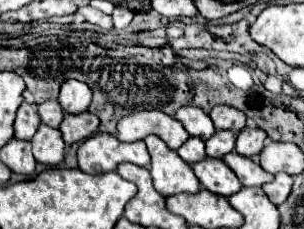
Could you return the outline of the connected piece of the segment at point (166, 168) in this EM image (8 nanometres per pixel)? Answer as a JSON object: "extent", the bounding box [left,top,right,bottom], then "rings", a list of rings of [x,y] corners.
{"extent":[145,135,201,197],"rings":[[[149,135],[145,139],[149,155],[151,155],[151,177],[155,189],[169,197],[177,193],[197,193],[201,189],[199,179],[195,177],[189,163],[185,163],[177,151],[169,149],[157,135]]]}

